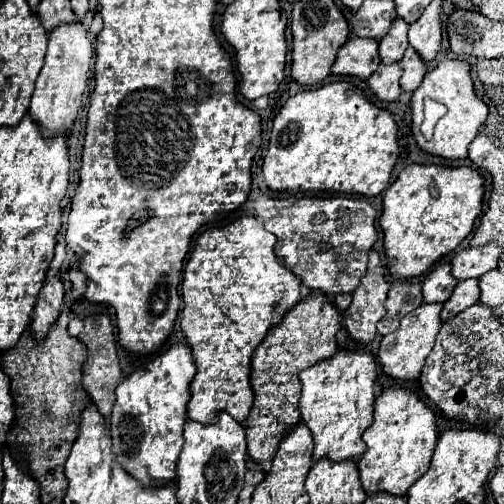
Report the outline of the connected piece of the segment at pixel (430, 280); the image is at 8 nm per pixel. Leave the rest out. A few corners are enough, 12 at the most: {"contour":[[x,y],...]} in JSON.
{"contour":[[440,263],[424,279],[426,303],[444,303],[458,281]]}

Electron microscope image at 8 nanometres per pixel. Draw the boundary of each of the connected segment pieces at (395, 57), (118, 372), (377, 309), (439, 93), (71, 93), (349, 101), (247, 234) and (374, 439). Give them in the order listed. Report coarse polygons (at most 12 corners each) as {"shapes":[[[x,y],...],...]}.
{"shapes":[[[394,19],[380,39],[382,63],[404,57],[408,47],[408,23]],[[88,315],[82,385],[110,417],[122,379],[108,315]],[[376,249],[344,325],[366,345],[386,315],[390,283]],[[444,59],[422,79],[412,107],[432,97],[448,107],[428,141],[444,159],[464,159],[486,121],[470,65]],[[80,19],[48,33],[30,115],[68,133],[82,103],[92,39]],[[350,81],[300,91],[272,125],[274,191],[376,197],[398,125]],[[254,215],[198,235],[188,417],[252,407],[250,359],[300,301]],[[410,387],[374,401],[366,493],[404,495],[430,465],[436,415]]]}

